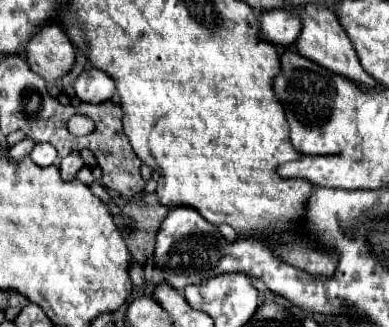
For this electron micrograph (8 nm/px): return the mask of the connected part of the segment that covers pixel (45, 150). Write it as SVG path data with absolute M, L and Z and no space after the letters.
M36 144L30 152L30 158L38 166L52 166L56 162L56 148L52 144Z

